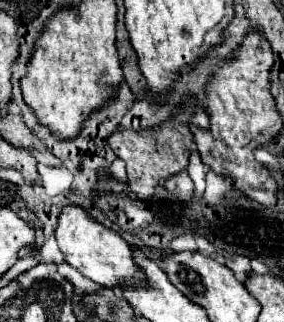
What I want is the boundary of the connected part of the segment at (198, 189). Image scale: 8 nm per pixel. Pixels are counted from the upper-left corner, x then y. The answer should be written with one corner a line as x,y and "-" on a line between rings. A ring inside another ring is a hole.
192,151
188,163
188,175
194,181
194,197
202,197
204,187
206,187
206,165
202,163
200,154
197,151

